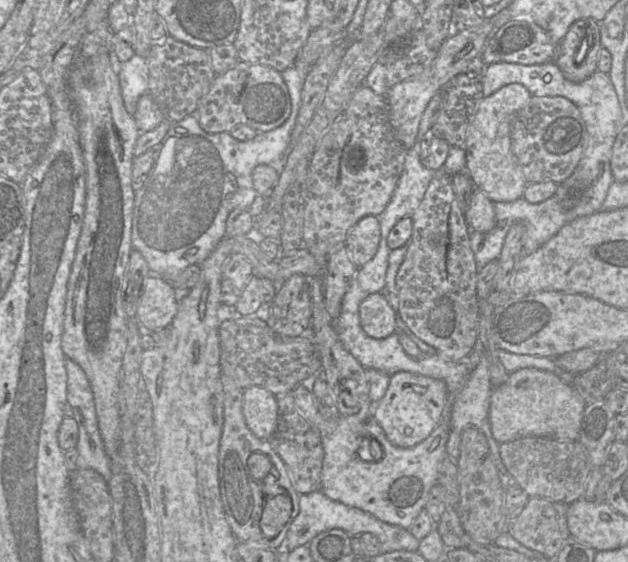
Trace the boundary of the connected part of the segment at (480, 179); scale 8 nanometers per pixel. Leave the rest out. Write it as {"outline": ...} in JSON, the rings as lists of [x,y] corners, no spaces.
{"outline":[[[520,83],[507,84],[490,96],[481,99],[468,126],[464,145],[467,172],[475,187],[482,190],[492,202],[515,201],[523,196],[528,184],[522,168],[512,152],[511,123],[515,114],[529,102],[531,97],[531,93],[524,85]]]}

